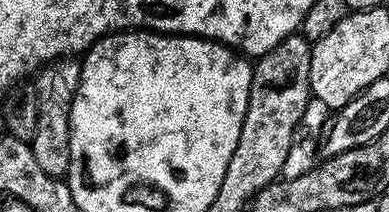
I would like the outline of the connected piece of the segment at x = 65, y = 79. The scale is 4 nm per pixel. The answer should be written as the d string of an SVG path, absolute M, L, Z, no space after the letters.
M65 57L40 68L34 79L38 105L38 129L30 144L34 157L46 173L56 179L64 179L70 165L70 113L76 90L80 84L81 60Z

